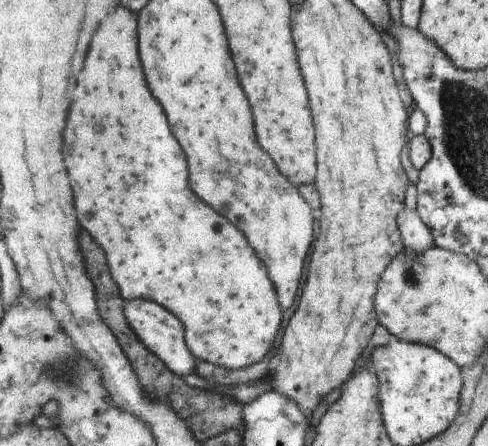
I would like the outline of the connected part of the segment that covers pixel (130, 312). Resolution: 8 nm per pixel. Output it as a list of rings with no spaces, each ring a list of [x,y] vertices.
[[[127,299],[126,313],[128,321],[143,342],[160,359],[163,359],[174,373],[182,377],[195,373],[196,368],[199,368],[200,359],[195,356],[188,345],[184,322],[175,313],[172,313],[172,310],[155,301]]]

